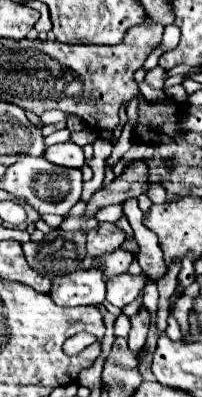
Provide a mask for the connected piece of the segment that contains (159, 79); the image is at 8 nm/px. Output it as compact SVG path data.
M156 66L154 70L148 70L148 74L146 74L146 82L152 88L164 88L166 78L168 78L168 74L166 74L166 70L162 66Z

